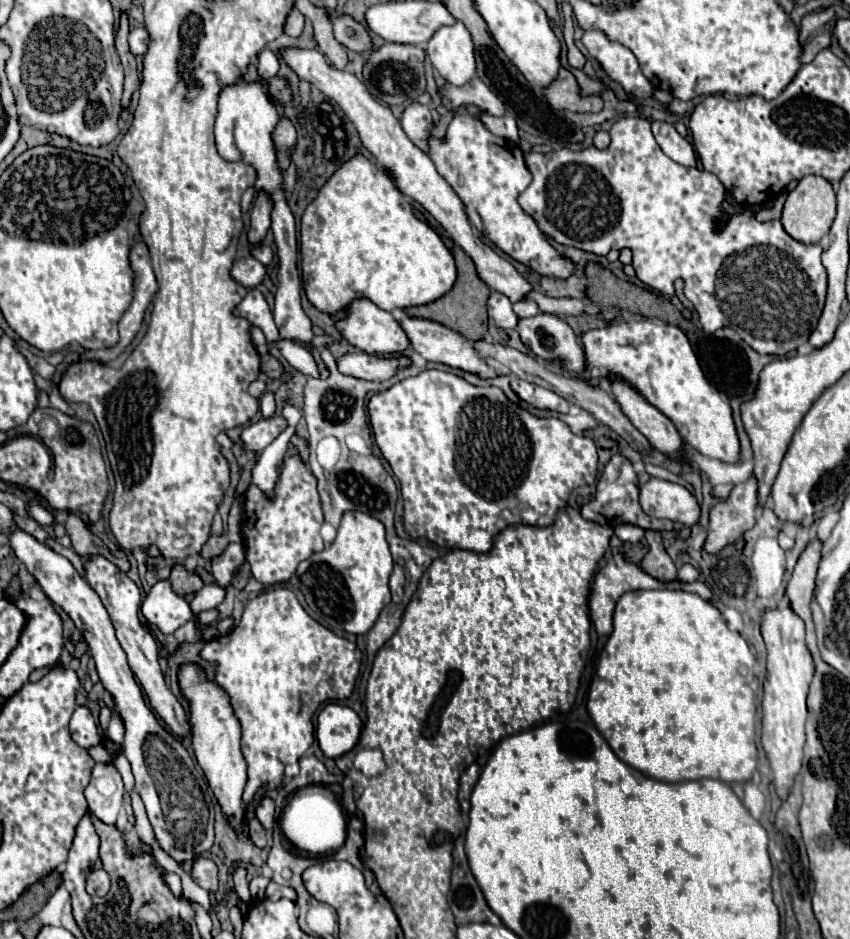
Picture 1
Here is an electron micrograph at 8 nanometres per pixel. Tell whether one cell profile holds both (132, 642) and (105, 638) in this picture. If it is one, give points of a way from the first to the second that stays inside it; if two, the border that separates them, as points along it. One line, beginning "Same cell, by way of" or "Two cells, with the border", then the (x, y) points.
Two cells, with the border (101, 599), (115, 627), (117, 640), (125, 651), (129, 668), (133, 671), (136, 681)

